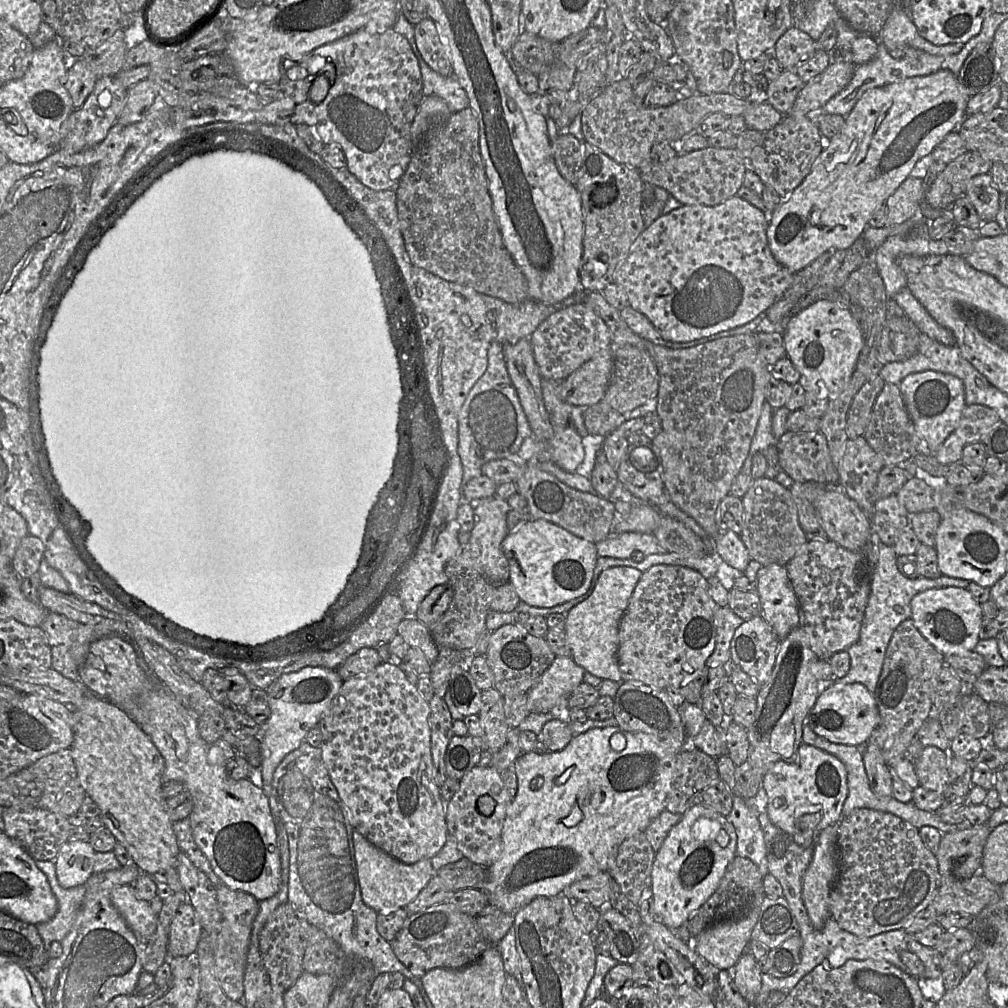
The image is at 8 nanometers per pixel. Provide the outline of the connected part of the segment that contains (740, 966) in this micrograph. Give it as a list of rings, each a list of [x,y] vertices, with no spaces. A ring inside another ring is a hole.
[[[750,951],[743,953],[735,964],[733,981],[741,996],[753,1004],[761,989],[762,971]]]

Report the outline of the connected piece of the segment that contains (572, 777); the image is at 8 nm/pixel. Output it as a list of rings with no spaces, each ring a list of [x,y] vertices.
[[[619,726],[592,728],[573,737],[571,742],[561,751],[548,751],[544,754],[535,751],[522,753],[514,762],[518,789],[508,808],[501,835],[501,852],[499,857],[488,868],[488,879],[484,892],[489,904],[508,914],[514,915],[520,908],[538,897],[553,897],[564,891],[570,884],[599,872],[608,872],[615,860],[619,846],[629,837],[644,832],[650,822],[666,809],[669,792],[674,787],[674,767],[677,754],[669,754],[663,742],[656,736],[636,731],[623,730]]]

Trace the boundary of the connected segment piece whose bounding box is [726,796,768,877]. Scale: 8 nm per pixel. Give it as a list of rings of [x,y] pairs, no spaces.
[[[733,796],[732,810],[726,818],[736,832],[736,856],[751,860],[764,877],[768,874],[768,867],[764,835],[758,814],[743,797]]]

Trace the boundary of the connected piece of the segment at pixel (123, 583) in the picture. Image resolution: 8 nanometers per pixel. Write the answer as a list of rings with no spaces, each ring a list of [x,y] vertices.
[[[217,151],[194,157],[162,176],[121,217],[89,254],[84,268],[63,298],[42,348],[38,369],[40,410],[45,444],[52,473],[64,497],[92,524],[86,546],[94,560],[120,587],[165,618],[192,632],[212,639],[245,645],[258,645],[284,636],[307,624],[318,621],[343,590],[355,569],[360,555],[367,515],[377,495],[392,474],[397,453],[397,423],[401,385],[398,363],[392,345],[380,285],[370,255],[363,243],[329,205],[319,188],[303,174],[295,172],[267,156],[235,151]]]

